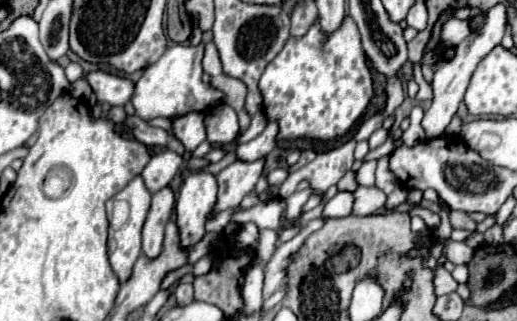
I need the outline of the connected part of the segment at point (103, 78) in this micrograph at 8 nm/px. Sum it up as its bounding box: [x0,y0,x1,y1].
[87,71,135,107]

